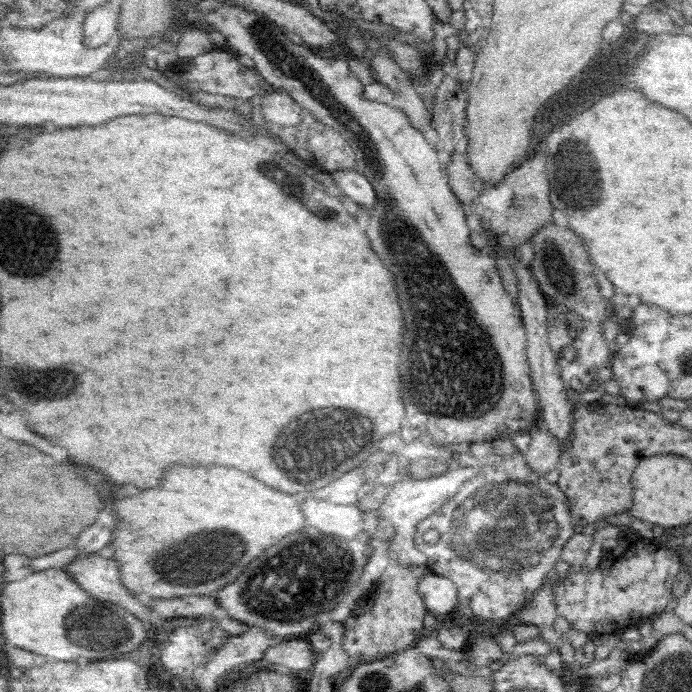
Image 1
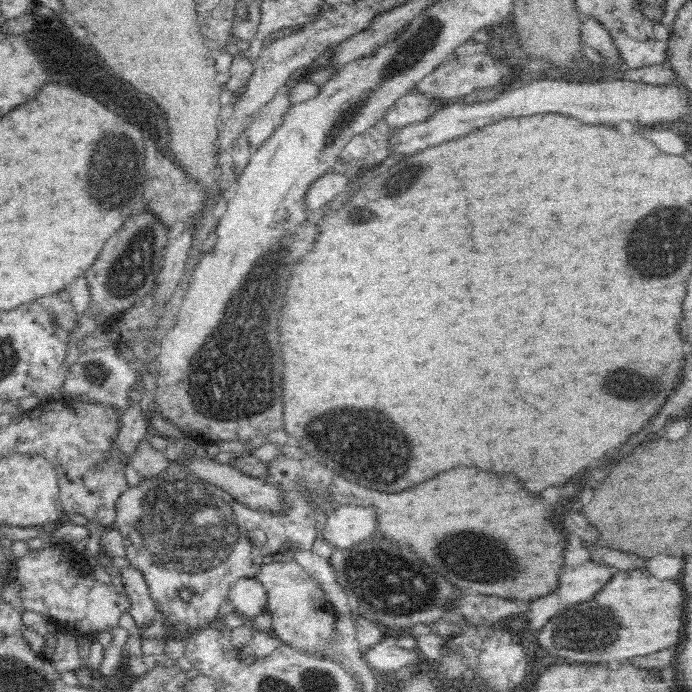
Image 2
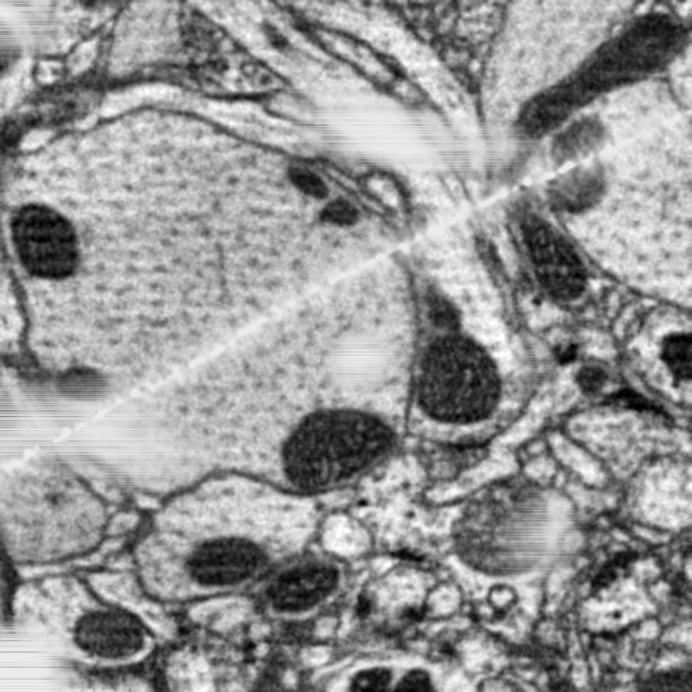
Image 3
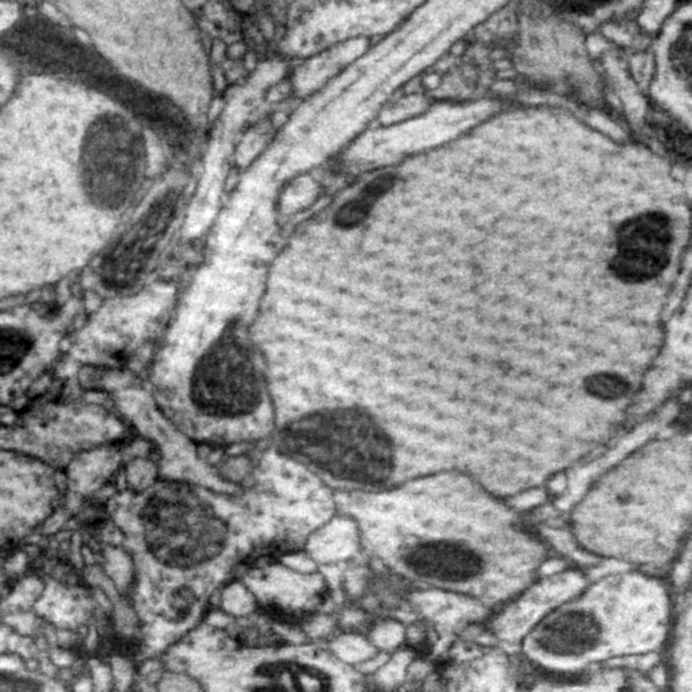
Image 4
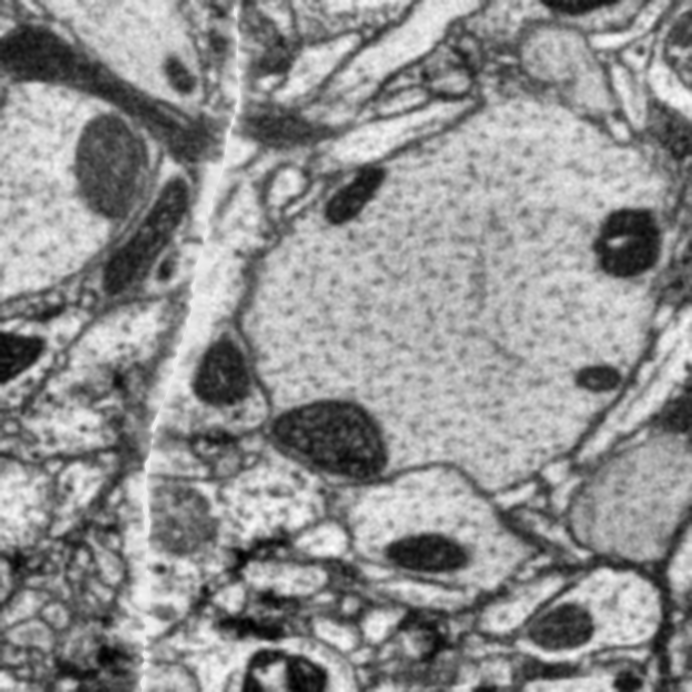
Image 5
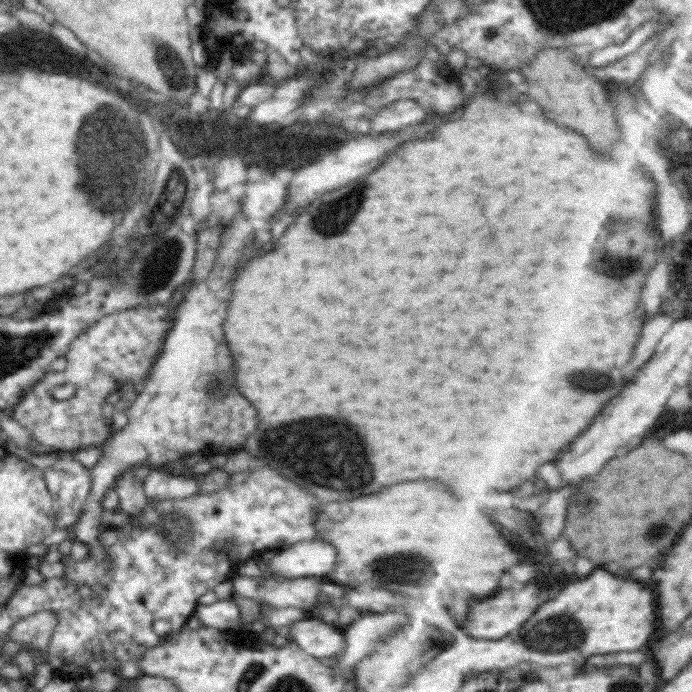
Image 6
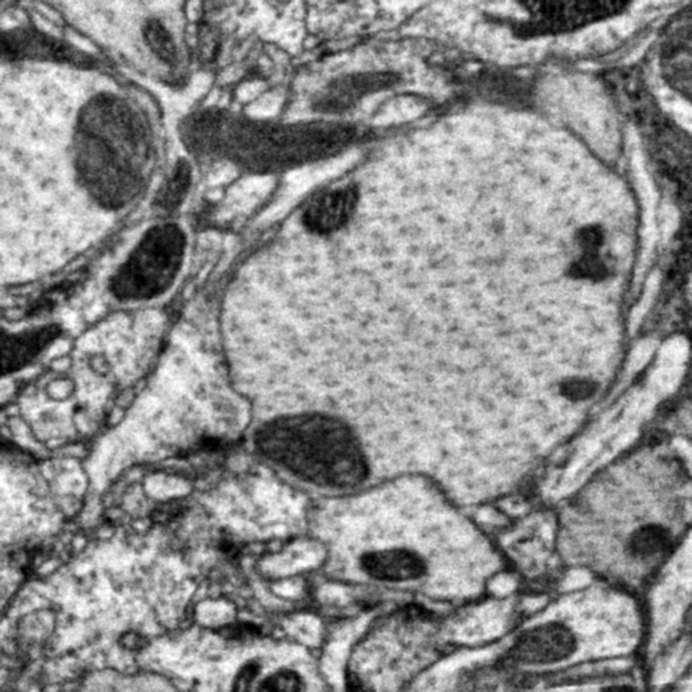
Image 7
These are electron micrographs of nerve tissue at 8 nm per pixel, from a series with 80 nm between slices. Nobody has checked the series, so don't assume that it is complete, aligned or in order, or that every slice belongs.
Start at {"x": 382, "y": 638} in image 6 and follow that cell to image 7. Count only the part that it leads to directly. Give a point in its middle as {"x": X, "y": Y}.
{"x": 346, "y": 633}

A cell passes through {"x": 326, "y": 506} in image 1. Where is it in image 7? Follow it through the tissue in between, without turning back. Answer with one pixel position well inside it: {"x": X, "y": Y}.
{"x": 304, "y": 556}

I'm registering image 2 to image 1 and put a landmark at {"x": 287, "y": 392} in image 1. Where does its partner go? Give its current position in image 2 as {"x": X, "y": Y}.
{"x": 404, "y": 392}

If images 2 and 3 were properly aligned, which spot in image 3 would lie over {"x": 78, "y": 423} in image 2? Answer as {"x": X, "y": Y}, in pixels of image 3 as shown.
{"x": 608, "y": 426}

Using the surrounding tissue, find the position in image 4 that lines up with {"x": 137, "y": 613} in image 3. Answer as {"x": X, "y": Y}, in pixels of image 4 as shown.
{"x": 549, "y": 610}

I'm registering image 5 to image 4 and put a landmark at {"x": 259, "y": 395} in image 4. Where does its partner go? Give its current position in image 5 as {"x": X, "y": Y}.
{"x": 260, "y": 387}

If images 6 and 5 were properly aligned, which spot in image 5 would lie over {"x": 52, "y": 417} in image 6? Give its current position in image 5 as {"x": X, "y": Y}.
{"x": 53, "y": 420}

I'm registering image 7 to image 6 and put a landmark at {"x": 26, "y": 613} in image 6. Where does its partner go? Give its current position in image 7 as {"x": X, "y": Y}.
{"x": 28, "y": 608}

